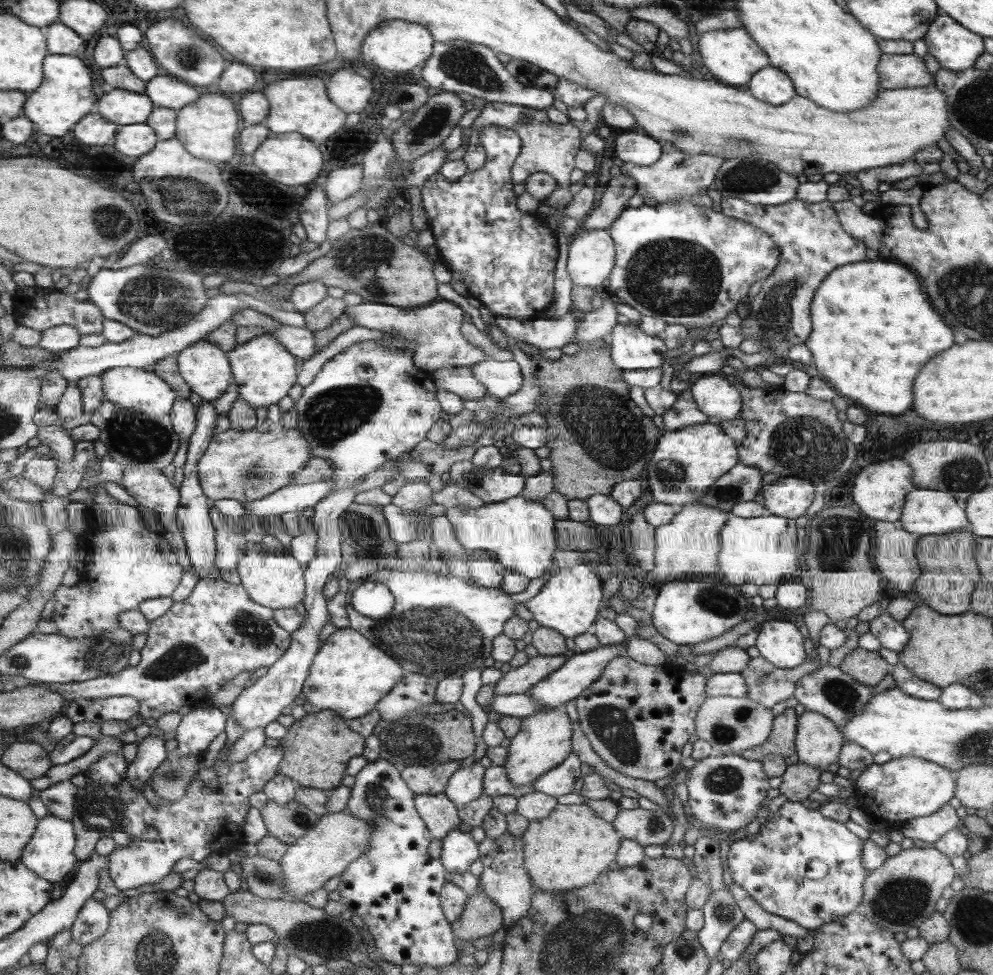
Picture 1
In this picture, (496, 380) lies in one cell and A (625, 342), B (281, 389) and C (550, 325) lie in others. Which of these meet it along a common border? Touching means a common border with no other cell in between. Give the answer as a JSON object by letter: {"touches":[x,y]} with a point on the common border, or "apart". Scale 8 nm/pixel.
{"A":"apart","B":"apart","C":"apart"}

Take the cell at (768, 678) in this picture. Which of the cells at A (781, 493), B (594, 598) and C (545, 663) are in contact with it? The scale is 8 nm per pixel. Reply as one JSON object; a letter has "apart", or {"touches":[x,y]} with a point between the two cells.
{"A":"apart","B":"apart","C":"apart"}

